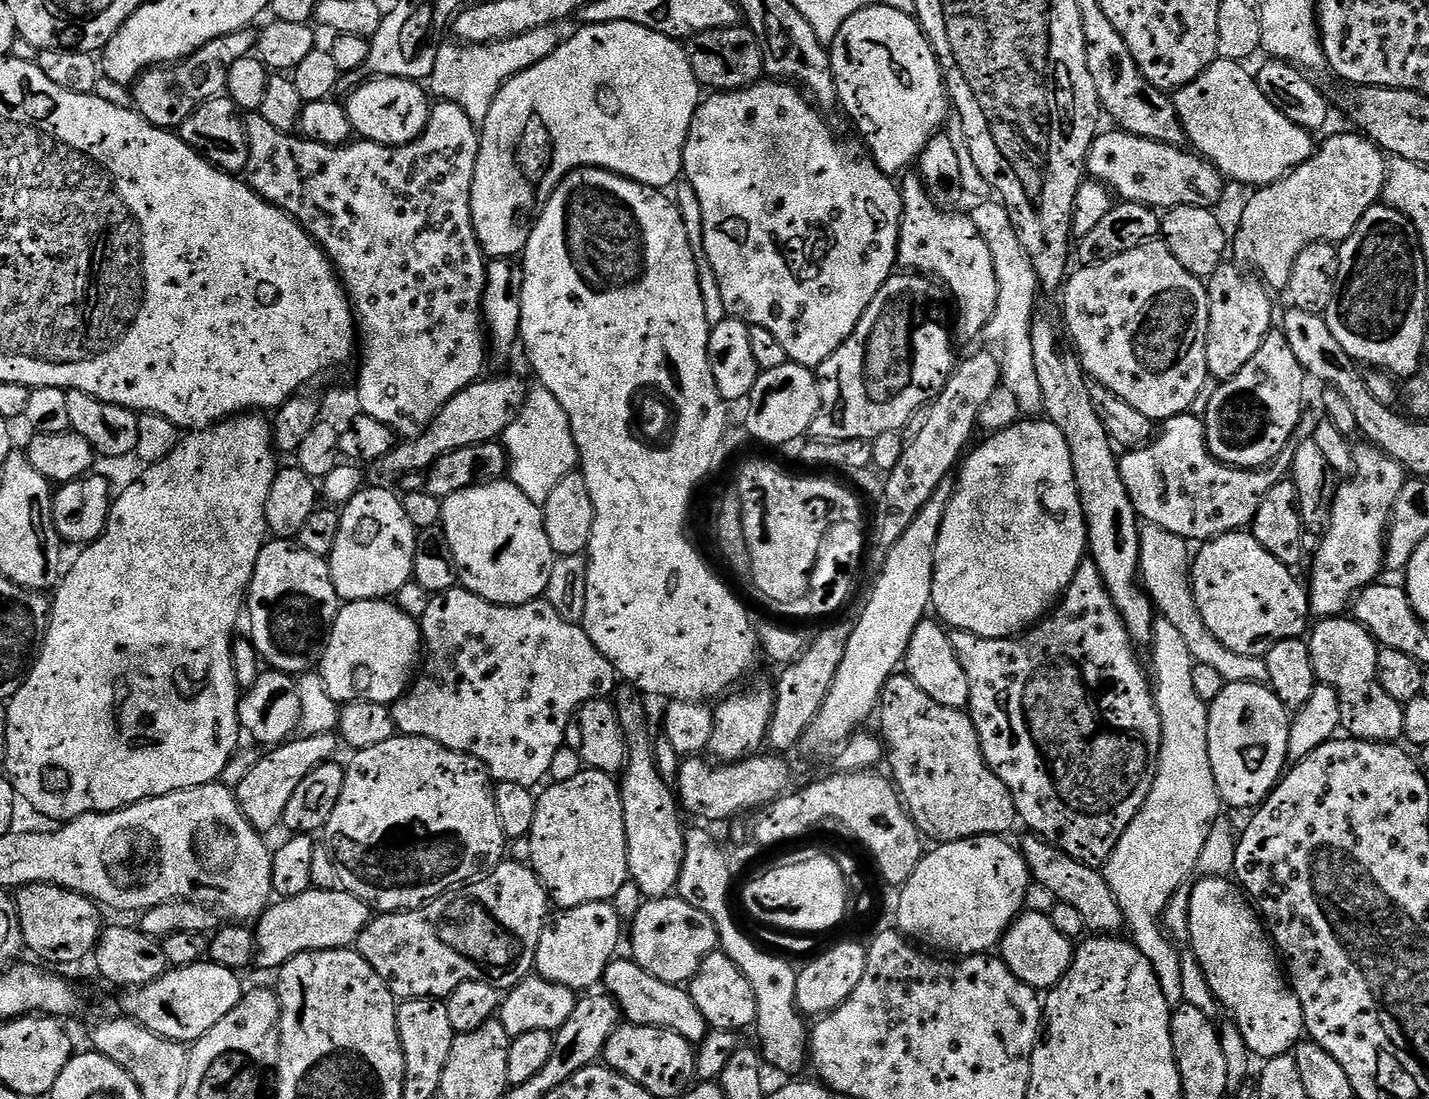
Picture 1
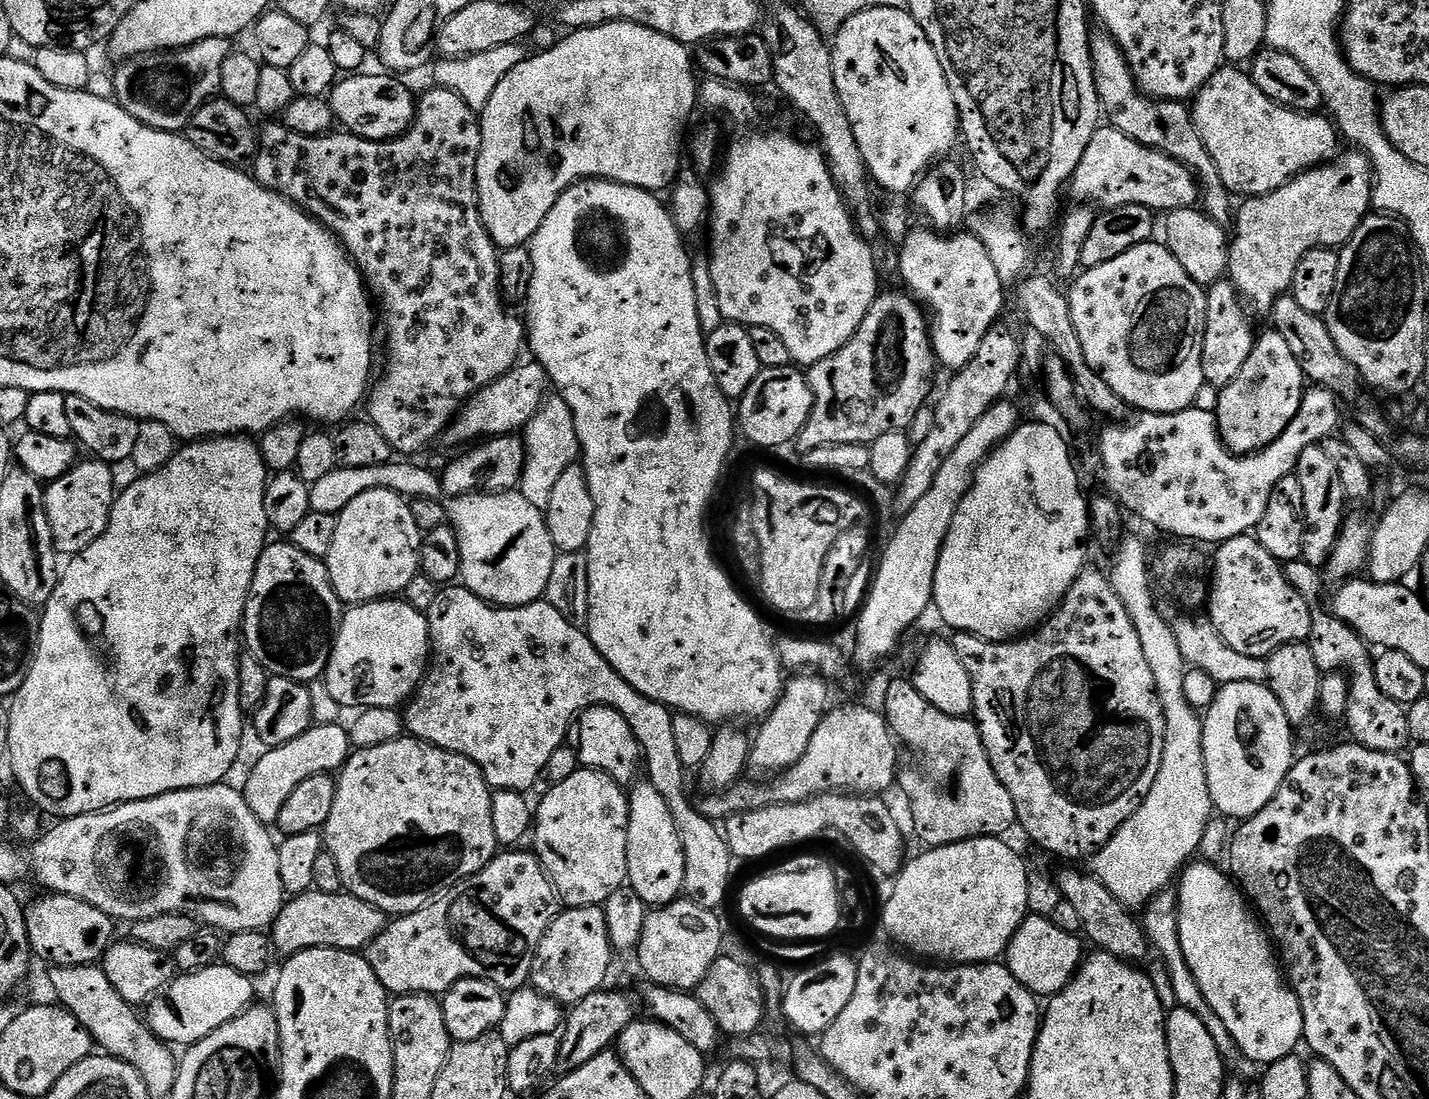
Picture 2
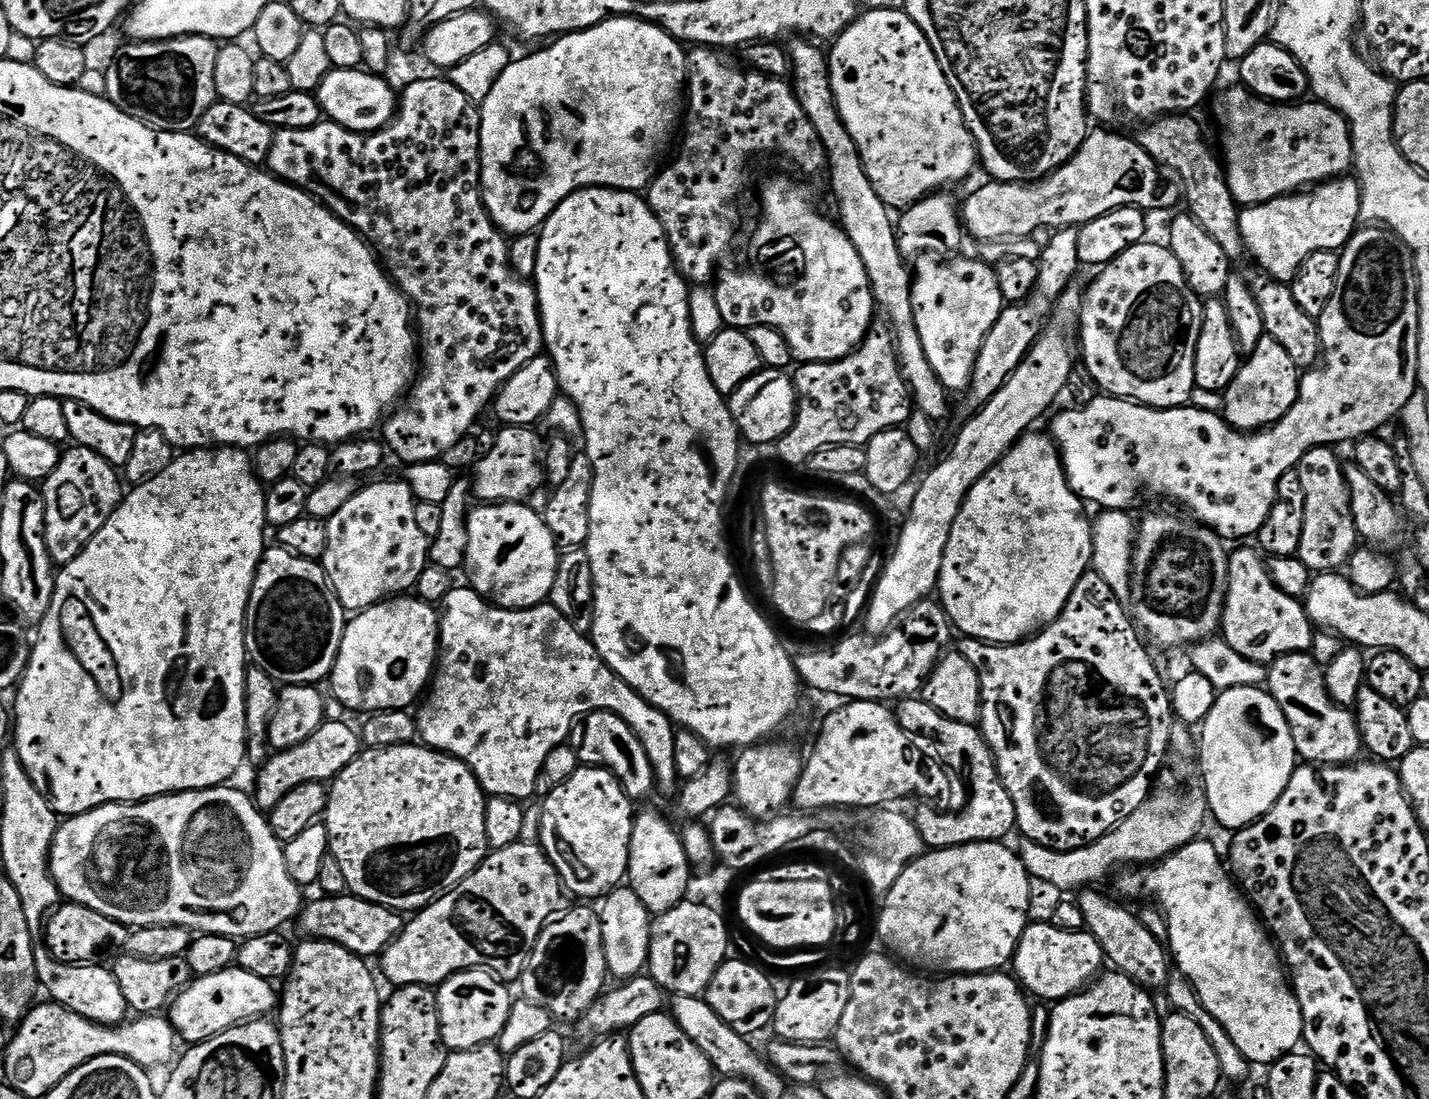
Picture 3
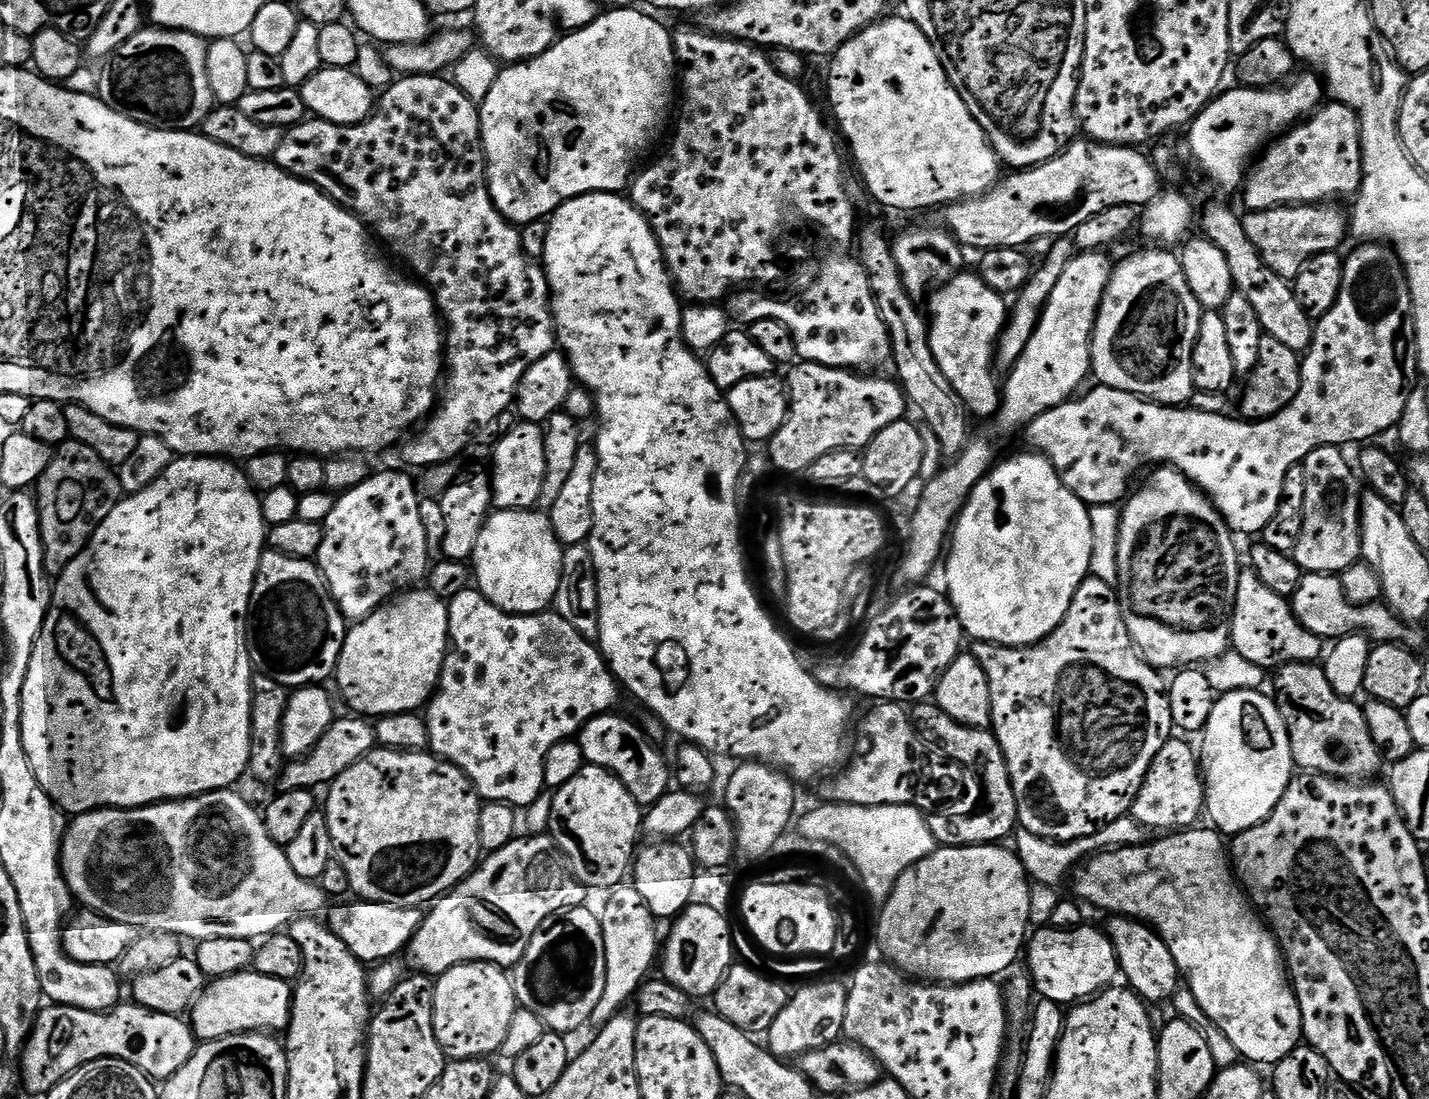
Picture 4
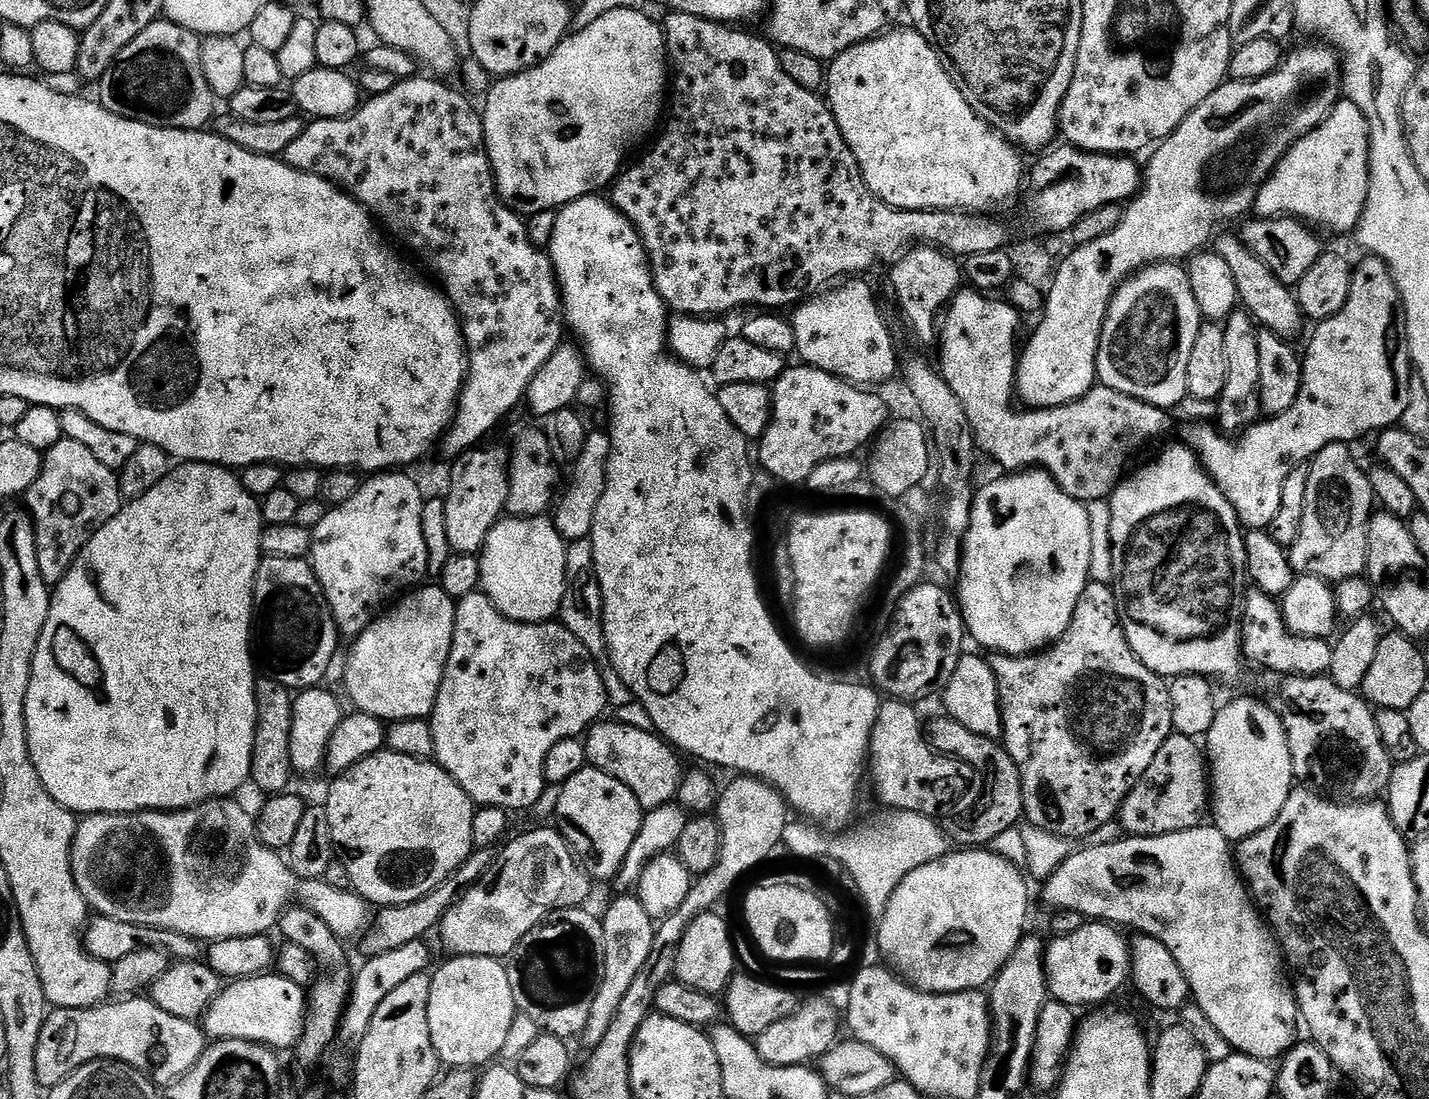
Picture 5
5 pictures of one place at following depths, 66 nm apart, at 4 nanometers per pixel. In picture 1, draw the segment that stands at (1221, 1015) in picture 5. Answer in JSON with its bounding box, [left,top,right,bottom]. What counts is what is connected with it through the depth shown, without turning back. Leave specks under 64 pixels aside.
[1190,876,1304,1060]

